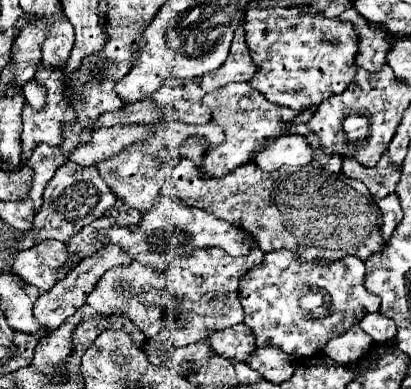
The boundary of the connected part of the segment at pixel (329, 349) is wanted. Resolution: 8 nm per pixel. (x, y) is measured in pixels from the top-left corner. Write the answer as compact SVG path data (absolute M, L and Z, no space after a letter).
M358 325L350 327L344 335L332 339L326 347L324 353L328 357L332 357L338 363L354 363L356 359L360 359L368 349L372 347L372 339L368 339Z

